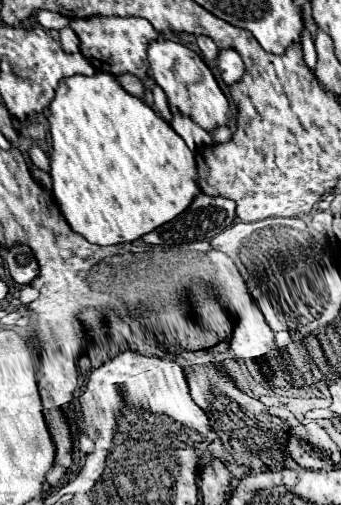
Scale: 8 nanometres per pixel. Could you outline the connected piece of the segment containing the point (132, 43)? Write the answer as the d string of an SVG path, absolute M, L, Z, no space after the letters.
M92 16L92 18L76 18L70 22L72 30L80 38L80 52L90 60L90 64L98 72L106 74L134 74L140 80L148 76L148 60L146 48L152 40L158 38L158 32L144 18L136 16Z

